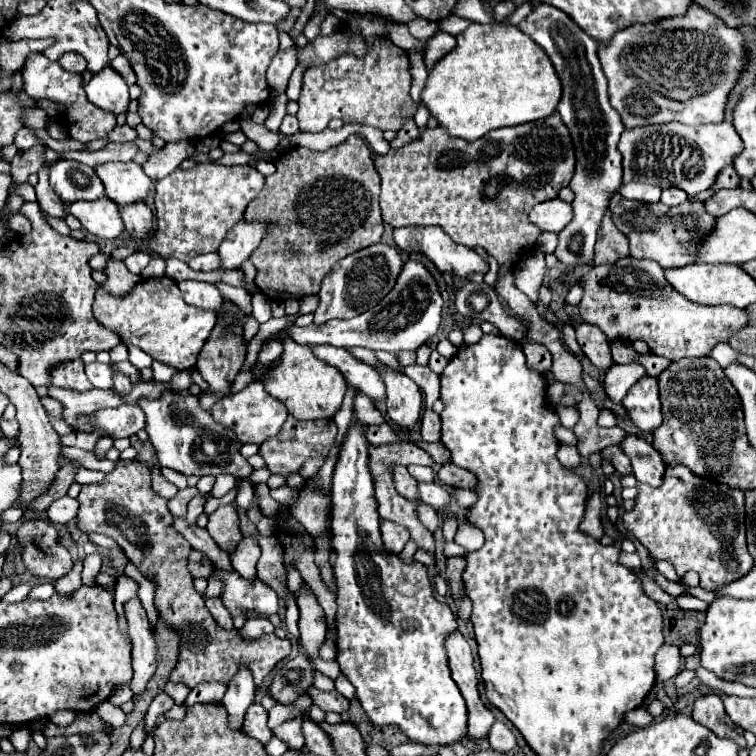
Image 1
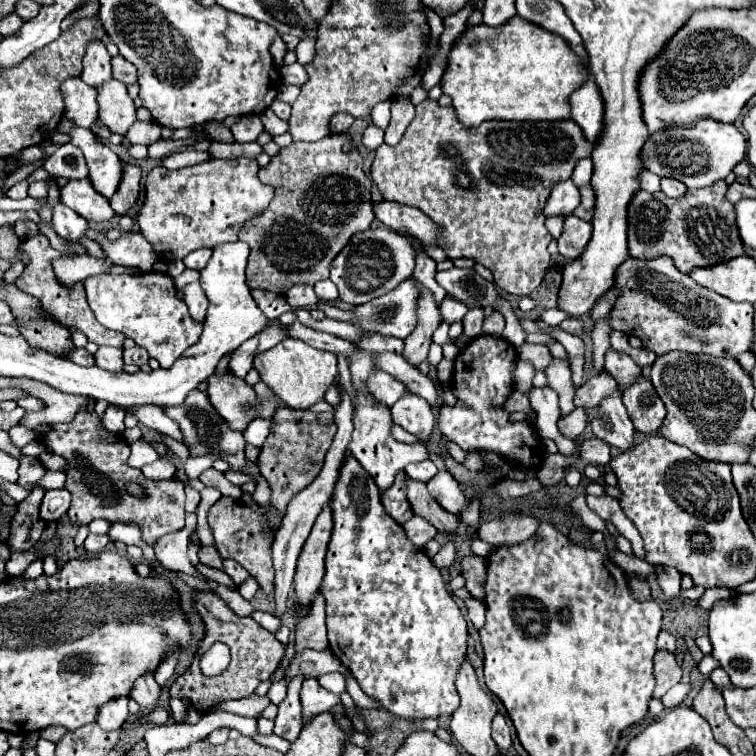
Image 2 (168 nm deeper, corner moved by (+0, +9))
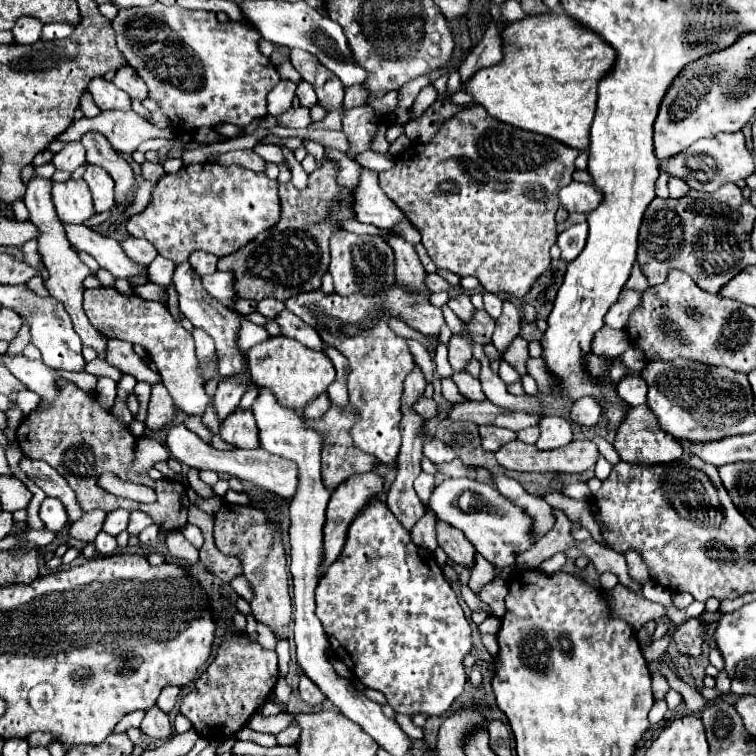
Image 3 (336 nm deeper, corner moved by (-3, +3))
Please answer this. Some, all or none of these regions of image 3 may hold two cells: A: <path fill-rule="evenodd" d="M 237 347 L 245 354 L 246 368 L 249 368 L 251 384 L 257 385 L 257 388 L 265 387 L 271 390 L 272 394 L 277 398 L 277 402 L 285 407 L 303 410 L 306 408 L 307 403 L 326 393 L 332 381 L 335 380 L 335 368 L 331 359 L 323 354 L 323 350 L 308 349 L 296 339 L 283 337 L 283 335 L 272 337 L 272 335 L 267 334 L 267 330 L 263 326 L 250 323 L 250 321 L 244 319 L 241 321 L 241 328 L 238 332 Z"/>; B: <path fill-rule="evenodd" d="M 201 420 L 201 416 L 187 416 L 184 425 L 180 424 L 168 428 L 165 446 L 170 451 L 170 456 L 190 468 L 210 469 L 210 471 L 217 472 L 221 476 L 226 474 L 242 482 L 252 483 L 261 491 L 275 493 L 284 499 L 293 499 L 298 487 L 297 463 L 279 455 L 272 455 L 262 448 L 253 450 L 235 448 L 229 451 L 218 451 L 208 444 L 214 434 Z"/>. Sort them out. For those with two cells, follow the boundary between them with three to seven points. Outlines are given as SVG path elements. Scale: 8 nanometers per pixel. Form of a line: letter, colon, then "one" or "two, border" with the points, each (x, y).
A: two, border (272, 338), (256, 343), (245, 353)
B: two, border (183, 425), (195, 433), (207, 442)

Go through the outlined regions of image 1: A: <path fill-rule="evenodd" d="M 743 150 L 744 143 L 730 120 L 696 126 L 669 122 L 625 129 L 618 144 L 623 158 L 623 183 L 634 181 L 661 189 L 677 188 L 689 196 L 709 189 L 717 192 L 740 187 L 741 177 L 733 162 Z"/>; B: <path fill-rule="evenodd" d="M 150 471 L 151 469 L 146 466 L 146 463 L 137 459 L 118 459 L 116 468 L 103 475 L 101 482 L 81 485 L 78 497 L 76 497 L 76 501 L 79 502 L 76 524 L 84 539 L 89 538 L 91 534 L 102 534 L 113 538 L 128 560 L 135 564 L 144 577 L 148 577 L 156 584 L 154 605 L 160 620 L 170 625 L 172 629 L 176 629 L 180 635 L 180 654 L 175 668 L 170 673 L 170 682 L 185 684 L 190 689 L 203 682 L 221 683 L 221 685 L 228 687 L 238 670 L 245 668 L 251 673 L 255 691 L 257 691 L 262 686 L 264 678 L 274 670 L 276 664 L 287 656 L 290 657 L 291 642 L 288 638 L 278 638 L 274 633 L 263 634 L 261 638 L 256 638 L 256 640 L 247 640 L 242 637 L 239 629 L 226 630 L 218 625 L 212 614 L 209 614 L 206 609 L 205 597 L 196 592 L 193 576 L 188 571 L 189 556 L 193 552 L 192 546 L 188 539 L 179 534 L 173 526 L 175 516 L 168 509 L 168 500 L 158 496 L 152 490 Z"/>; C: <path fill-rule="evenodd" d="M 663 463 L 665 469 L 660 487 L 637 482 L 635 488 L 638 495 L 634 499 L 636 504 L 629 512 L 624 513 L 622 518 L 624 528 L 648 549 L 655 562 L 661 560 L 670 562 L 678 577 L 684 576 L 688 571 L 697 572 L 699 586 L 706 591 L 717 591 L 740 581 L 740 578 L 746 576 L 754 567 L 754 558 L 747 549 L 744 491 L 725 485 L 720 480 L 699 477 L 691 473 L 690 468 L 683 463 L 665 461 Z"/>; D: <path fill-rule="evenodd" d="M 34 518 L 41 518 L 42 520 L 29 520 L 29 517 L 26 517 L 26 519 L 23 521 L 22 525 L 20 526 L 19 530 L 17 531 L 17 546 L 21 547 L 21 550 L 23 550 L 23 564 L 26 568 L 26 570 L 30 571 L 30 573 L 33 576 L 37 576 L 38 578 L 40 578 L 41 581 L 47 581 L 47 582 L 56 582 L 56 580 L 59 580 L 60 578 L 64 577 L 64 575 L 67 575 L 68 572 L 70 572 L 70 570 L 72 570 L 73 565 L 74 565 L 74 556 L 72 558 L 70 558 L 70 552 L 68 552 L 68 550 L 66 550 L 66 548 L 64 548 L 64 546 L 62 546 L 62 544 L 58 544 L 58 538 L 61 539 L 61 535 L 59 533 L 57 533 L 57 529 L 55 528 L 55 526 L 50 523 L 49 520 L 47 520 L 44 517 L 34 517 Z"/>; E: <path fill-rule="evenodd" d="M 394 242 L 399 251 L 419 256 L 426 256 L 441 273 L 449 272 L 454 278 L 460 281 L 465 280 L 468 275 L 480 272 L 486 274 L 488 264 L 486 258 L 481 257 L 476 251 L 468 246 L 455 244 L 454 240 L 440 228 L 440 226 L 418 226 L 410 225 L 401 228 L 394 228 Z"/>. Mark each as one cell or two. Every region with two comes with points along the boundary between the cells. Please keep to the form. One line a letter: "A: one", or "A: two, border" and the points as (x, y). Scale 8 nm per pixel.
A: two, border (732, 165), (727, 165), (720, 171), (711, 188)
B: one
C: one
D: one
E: one

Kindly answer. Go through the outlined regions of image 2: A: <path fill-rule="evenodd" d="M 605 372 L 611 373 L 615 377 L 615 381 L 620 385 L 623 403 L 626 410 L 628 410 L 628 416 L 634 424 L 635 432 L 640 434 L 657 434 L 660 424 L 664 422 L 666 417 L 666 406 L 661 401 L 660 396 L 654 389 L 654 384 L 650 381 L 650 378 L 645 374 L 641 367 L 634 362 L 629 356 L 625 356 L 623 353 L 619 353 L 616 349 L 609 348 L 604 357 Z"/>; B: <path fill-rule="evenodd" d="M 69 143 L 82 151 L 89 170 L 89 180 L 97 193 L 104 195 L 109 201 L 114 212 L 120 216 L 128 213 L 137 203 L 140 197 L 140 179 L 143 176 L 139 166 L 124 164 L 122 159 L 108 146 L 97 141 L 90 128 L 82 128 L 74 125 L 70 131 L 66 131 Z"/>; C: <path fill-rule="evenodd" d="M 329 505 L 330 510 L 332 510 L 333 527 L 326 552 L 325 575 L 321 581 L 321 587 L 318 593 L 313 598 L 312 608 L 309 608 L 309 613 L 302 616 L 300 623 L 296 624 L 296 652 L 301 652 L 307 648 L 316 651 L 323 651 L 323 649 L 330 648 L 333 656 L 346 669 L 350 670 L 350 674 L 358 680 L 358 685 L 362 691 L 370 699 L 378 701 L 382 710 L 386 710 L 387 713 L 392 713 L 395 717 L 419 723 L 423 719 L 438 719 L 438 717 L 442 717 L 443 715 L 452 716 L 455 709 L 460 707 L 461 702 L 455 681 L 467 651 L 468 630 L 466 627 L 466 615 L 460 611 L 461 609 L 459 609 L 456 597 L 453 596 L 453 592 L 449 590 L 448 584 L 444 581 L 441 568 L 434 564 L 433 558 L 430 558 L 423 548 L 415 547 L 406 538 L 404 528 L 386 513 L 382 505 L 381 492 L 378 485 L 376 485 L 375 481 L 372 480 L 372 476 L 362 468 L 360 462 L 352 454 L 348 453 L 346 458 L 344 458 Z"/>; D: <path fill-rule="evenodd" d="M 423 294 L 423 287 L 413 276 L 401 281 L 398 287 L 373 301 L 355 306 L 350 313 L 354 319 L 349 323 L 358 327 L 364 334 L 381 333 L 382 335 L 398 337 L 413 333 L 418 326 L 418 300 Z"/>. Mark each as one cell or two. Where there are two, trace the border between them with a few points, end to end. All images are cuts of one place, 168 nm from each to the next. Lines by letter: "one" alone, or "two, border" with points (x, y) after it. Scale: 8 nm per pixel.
A: two, border (643, 373), (632, 384), (622, 389)
B: two, border (124, 164), (117, 188), (108, 199)
C: two, border (319, 590), (324, 598), (326, 635), (329, 647)
D: one

